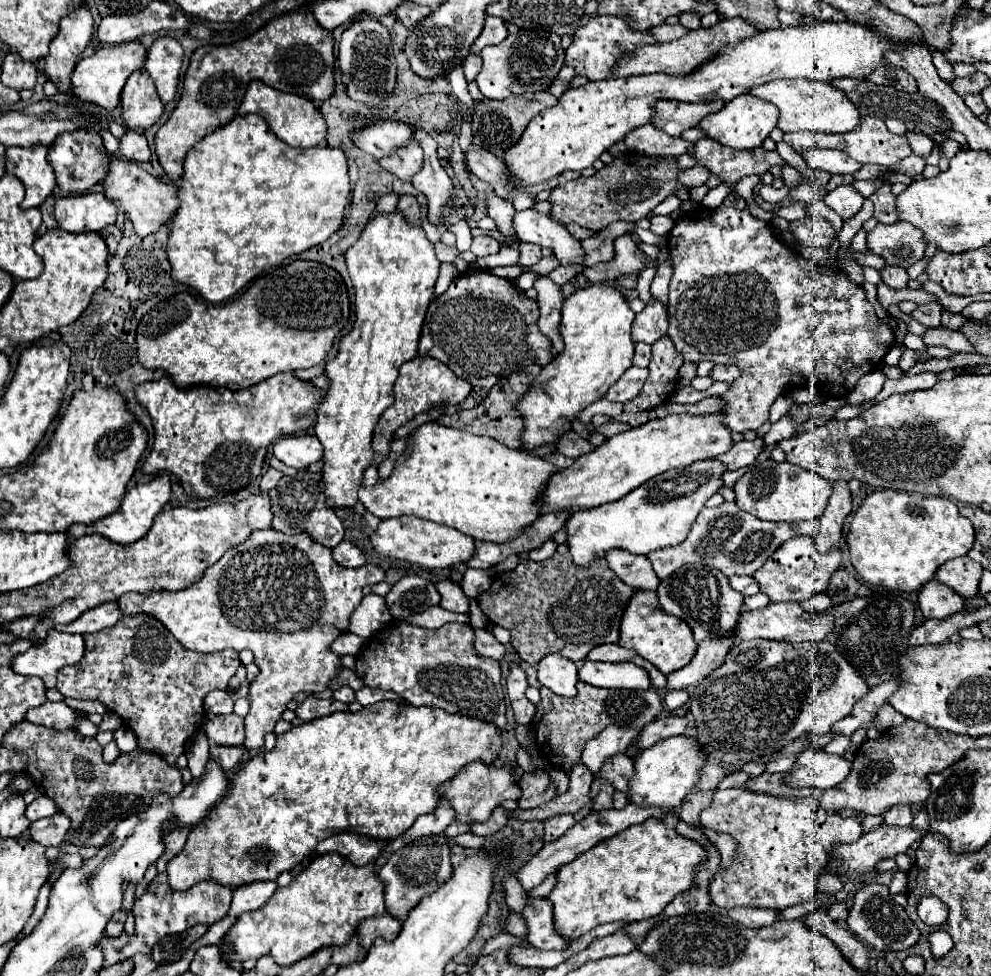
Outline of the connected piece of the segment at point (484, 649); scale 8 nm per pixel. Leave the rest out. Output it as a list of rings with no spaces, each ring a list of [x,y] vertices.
[[[474,629],[474,635],[476,635],[474,647],[480,655],[496,659],[496,661],[500,661],[504,657],[504,645],[498,643],[498,639],[488,629]]]

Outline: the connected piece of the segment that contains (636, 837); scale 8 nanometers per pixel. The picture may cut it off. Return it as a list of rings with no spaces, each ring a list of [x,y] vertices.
[[[658,819],[632,825],[560,867],[556,885],[548,895],[554,909],[554,929],[562,939],[570,941],[602,923],[658,917],[678,893],[692,885],[692,877],[702,859],[706,859],[702,845],[680,837],[676,829],[666,827]]]

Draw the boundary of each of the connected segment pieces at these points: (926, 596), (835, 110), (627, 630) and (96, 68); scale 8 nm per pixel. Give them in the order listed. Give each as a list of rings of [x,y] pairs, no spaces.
[[[932,579],[922,587],[918,603],[926,619],[946,619],[946,615],[954,615],[956,611],[960,611],[966,605],[966,599],[952,587]]]
[[[774,79],[760,87],[748,91],[750,95],[770,101],[778,107],[778,129],[782,133],[792,131],[816,131],[816,133],[846,133],[856,127],[860,121],[858,109],[846,99],[846,95],[832,87],[830,83],[822,83],[816,79]]]
[[[634,591],[620,621],[620,647],[634,649],[640,657],[648,659],[664,675],[670,675],[690,663],[696,651],[692,629],[678,617],[662,611],[656,591]]]
[[[140,41],[124,43],[124,45],[118,45],[112,49],[98,49],[96,53],[84,57],[74,67],[72,77],[70,77],[72,87],[70,87],[68,95],[72,95],[78,103],[96,105],[106,111],[112,111],[120,101],[120,93],[122,93],[126,79],[132,75],[132,71],[144,67],[144,59],[146,59],[146,49]]]

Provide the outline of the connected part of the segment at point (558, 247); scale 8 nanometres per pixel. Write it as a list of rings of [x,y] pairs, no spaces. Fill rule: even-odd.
[[[526,209],[526,211],[516,213],[514,229],[516,229],[520,241],[528,241],[528,243],[552,249],[552,253],[560,261],[560,265],[580,267],[580,271],[574,277],[580,283],[586,281],[586,277],[582,273],[586,253],[582,249],[580,239],[570,235],[566,225],[554,221],[550,215],[542,215],[534,209]]]

